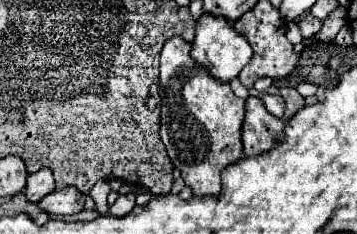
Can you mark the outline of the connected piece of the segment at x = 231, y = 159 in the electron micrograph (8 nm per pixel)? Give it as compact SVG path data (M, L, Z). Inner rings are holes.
M171 37L161 51L161 141L167 149L171 163L181 171L183 181L193 189L193 195L219 195L221 179L219 173L229 163L235 163L243 157L241 145L241 125L245 119L245 99L233 95L229 83L223 83L211 77L201 65L197 65L191 55L191 43L181 37Z

